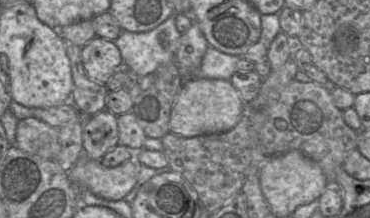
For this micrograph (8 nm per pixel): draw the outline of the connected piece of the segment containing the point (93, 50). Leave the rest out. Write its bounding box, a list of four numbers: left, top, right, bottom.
[81,36,123,85]

